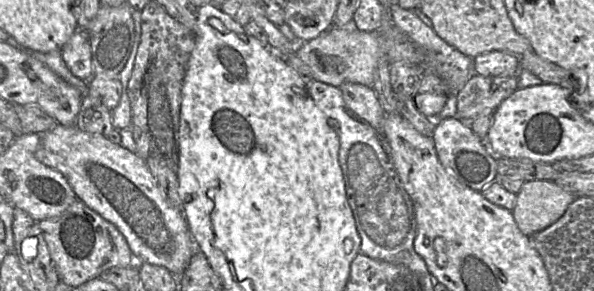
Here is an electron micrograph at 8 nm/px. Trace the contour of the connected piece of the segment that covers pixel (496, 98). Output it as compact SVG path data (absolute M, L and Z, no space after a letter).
M474 73L457 95L457 118L462 123L472 124L482 115L493 114L517 89L517 75L481 76Z

